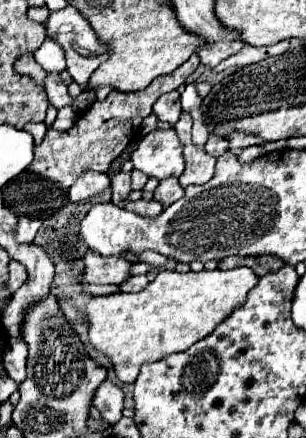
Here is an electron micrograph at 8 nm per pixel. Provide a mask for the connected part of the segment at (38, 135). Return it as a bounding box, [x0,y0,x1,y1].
[23,123,47,145]

